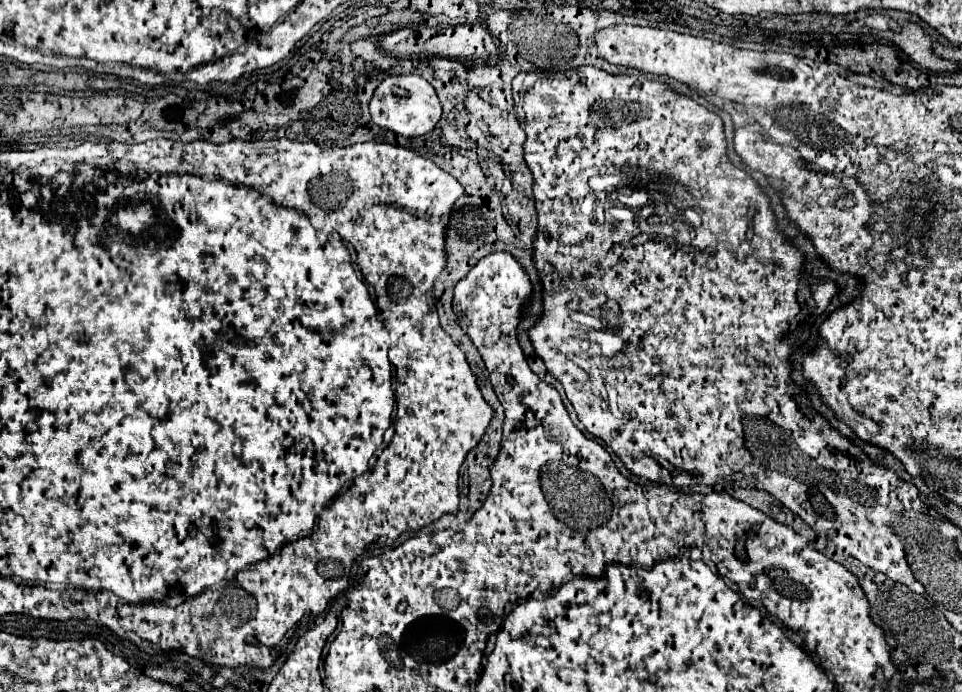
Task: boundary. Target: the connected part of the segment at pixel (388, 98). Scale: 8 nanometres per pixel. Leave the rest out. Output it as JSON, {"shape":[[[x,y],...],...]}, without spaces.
{"shape":[[[409,73],[409,75],[385,77],[375,89],[375,95],[369,103],[369,111],[371,111],[373,123],[377,123],[379,127],[385,127],[403,137],[419,137],[435,129],[435,125],[441,119],[443,107],[433,85],[421,75]]]}

